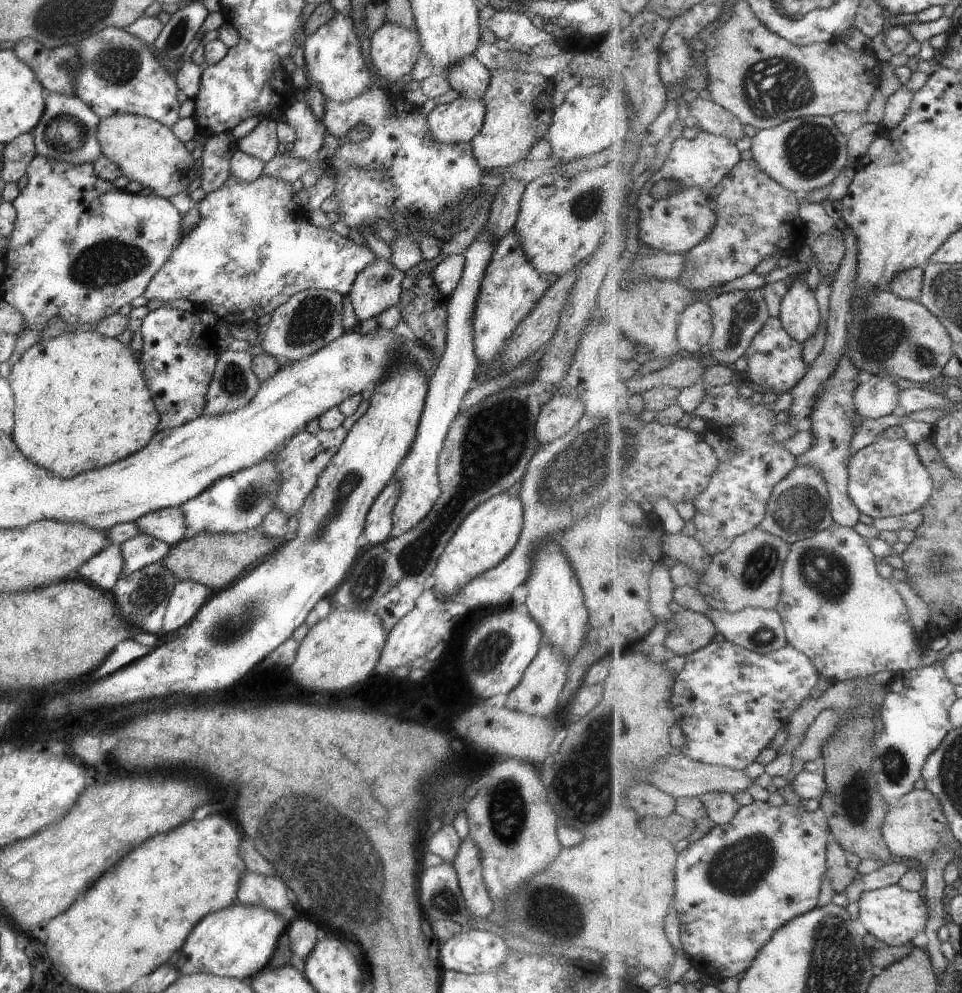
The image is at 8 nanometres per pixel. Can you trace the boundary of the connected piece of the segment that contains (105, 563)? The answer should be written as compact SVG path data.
M105 545L97 554L77 568L81 580L102 591L111 590L120 577L122 556L120 545Z

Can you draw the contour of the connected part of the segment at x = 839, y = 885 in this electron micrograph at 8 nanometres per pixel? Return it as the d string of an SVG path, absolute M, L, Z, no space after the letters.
M837 839L829 841L827 878L831 880L831 887L837 893L847 890L857 874L855 869L849 868L846 853L847 851Z

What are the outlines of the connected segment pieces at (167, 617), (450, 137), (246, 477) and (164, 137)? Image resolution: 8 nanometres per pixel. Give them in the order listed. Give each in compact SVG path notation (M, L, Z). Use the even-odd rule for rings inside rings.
M187 579L177 582L170 592L161 628L155 633L157 638L187 624L212 594L204 584Z
M460 96L452 102L434 106L426 116L426 124L431 136L440 143L468 143L479 132L485 111L486 108L482 98L470 99Z
M270 452L250 467L214 480L205 490L178 505L184 522L181 539L188 539L195 533L240 533L259 528L264 516L273 508L278 491L280 476L274 468L275 460L276 453Z
M131 113L102 116L96 137L101 154L114 162L129 181L138 182L142 188L150 188L154 195L167 199L178 192L186 192L188 184L197 176L195 161L171 128L146 116Z

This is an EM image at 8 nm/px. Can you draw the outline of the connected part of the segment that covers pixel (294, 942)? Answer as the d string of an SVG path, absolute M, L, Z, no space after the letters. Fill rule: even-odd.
M293 916L285 928L292 956L303 959L312 950L319 936L323 936L323 930L319 930L313 922Z

